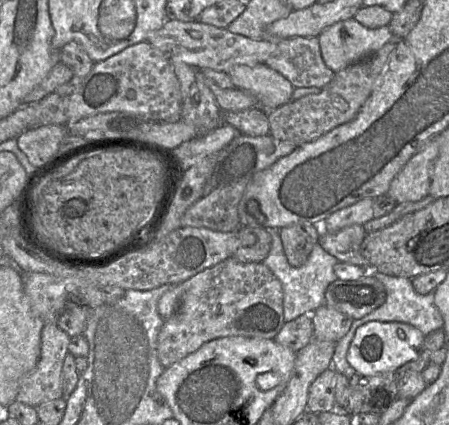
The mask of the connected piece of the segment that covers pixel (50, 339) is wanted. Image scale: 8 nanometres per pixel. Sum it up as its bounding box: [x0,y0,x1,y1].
[16,324,71,407]

